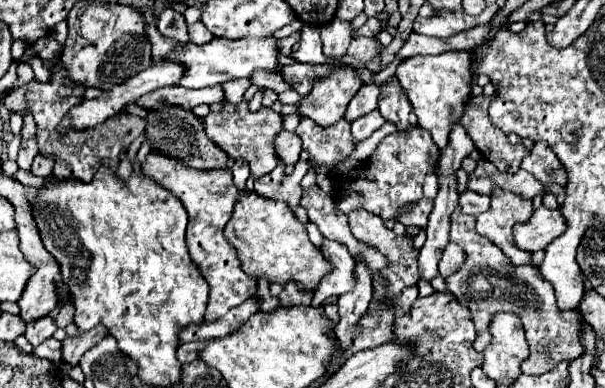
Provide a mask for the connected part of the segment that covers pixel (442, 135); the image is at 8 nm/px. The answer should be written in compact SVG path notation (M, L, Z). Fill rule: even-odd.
M447 51L435 57L421 57L421 55L409 57L399 63L395 75L401 87L405 89L409 103L413 105L419 125L431 133L433 141L439 147L445 147L445 143L449 143L449 131L453 129L453 123L461 121L467 101L471 97L471 83L473 83L471 53Z

